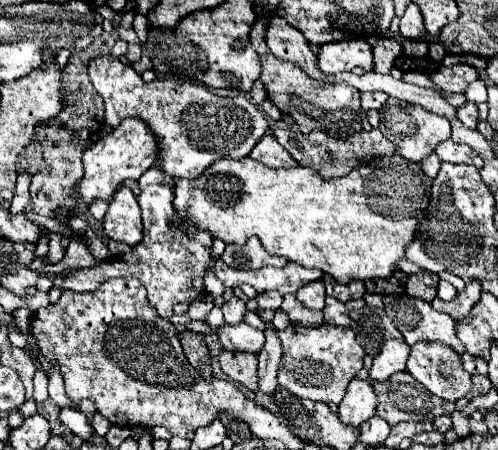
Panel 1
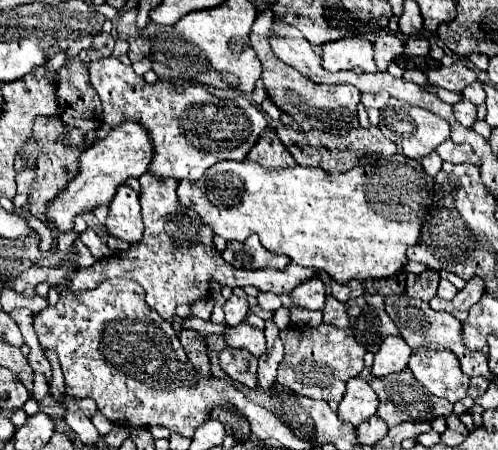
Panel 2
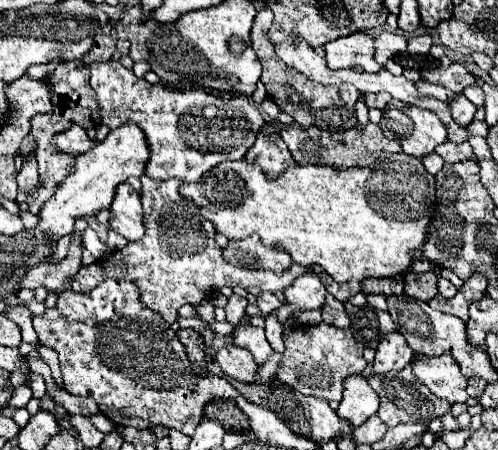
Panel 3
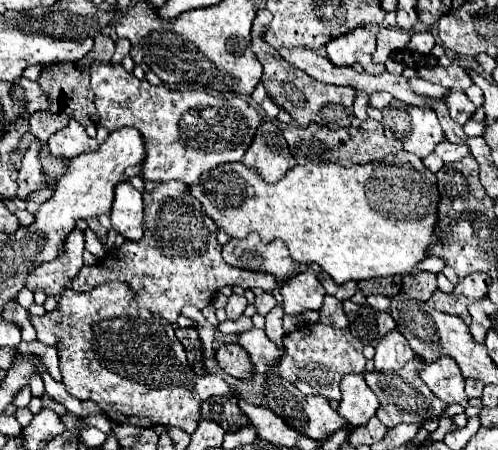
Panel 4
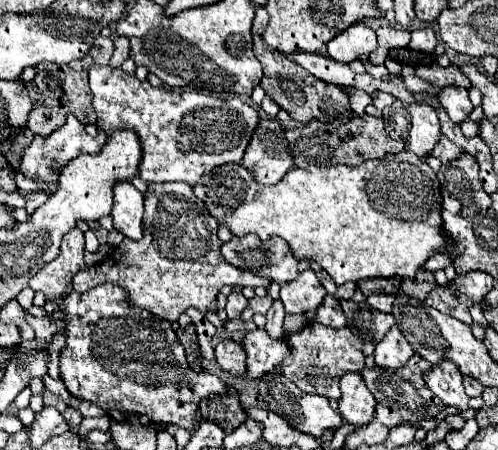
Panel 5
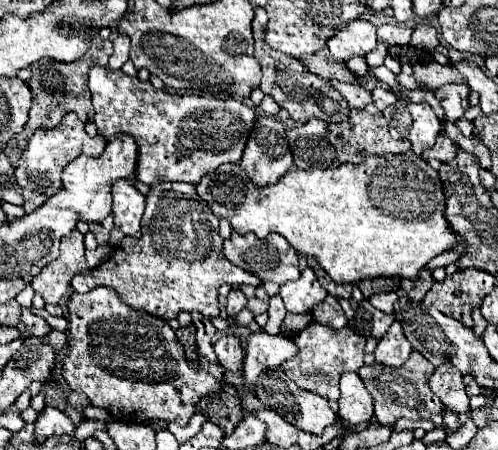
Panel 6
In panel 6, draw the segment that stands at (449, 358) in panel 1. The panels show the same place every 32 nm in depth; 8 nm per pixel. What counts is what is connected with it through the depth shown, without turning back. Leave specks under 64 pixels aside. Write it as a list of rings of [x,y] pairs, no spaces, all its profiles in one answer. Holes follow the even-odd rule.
[[[452,364],[436,366],[434,374],[428,378],[432,392],[442,400],[444,408],[452,410],[454,414],[464,414],[470,410],[468,396],[462,384],[462,374]]]

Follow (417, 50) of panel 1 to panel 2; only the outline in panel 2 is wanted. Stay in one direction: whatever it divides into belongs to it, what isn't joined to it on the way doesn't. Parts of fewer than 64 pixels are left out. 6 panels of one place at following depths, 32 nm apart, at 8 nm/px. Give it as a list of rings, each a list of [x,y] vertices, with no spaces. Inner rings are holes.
[[[424,36],[406,38],[406,54],[408,56],[426,56],[430,50],[430,42]]]

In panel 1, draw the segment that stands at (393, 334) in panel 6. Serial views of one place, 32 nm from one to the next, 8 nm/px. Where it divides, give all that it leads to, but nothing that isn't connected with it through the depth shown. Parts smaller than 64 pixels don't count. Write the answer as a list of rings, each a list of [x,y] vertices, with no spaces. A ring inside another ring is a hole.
[[[386,340],[382,346],[382,352],[374,358],[374,364],[370,368],[370,384],[384,382],[396,372],[406,370],[406,360],[408,360],[410,346],[406,342],[398,340]]]

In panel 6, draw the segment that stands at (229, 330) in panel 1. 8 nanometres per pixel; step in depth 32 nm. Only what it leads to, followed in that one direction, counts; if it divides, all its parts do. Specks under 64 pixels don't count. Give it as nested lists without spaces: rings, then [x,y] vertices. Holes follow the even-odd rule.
[[[264,330],[252,332],[246,342],[244,378],[254,380],[268,368],[278,368],[284,360],[296,356],[296,344],[286,336],[270,336]]]

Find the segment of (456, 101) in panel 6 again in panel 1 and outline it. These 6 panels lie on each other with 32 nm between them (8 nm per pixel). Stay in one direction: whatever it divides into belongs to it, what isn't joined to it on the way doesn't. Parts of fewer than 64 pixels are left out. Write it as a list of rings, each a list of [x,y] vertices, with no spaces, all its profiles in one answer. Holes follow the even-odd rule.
[[[468,102],[466,106],[462,106],[462,108],[458,108],[458,118],[460,118],[460,122],[466,126],[466,128],[476,128],[478,126],[478,108],[476,108],[476,104],[472,104],[472,102]]]

